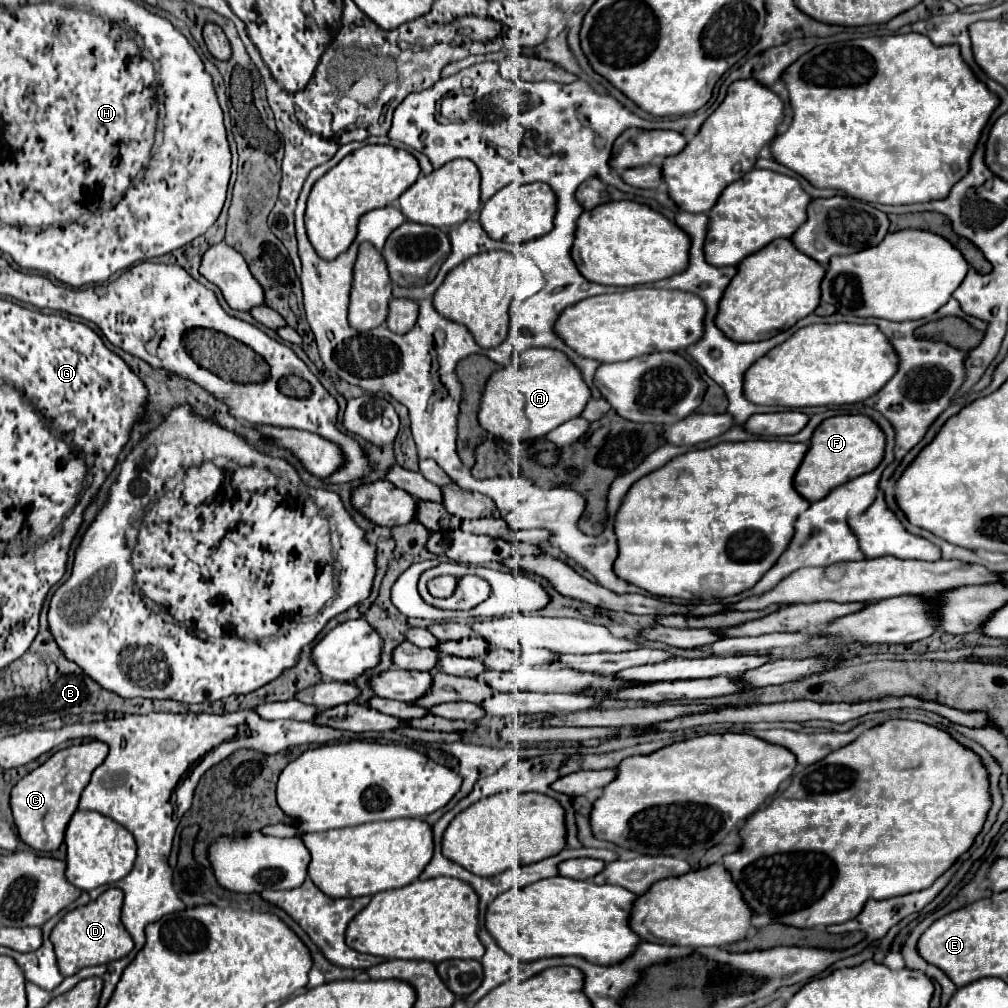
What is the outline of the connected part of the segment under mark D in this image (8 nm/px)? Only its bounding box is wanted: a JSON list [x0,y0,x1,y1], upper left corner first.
[51,888,133,976]

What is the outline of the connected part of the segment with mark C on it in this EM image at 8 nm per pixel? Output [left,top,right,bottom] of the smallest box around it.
[11,742,109,852]

